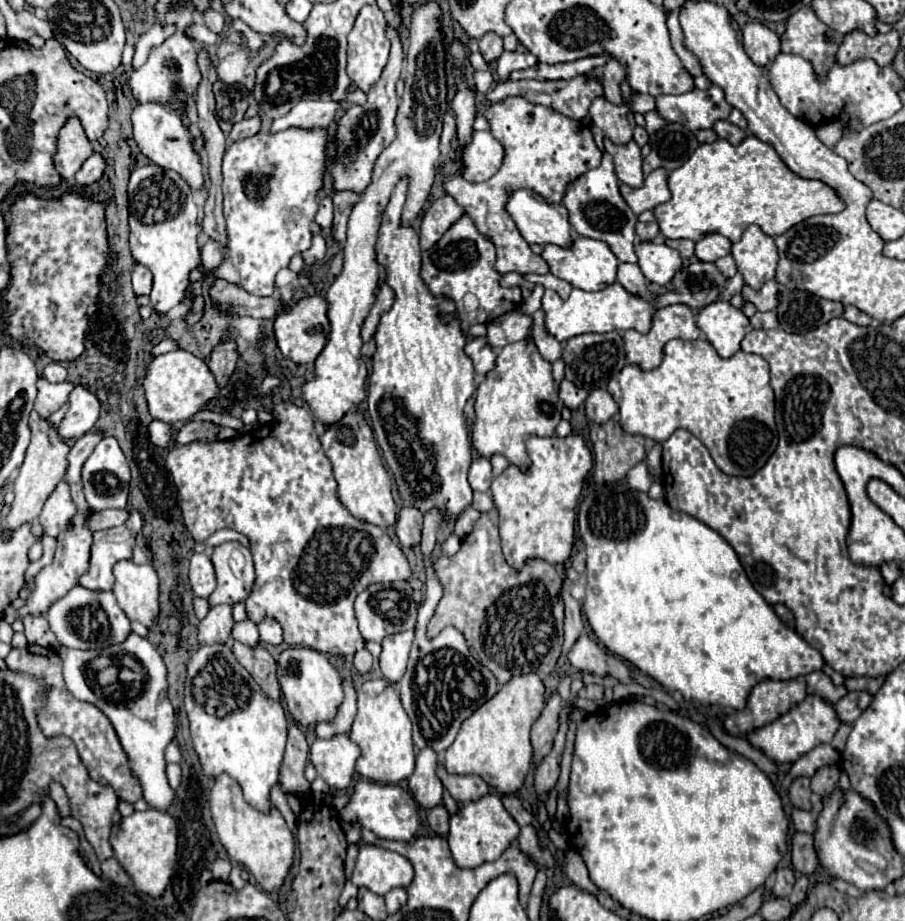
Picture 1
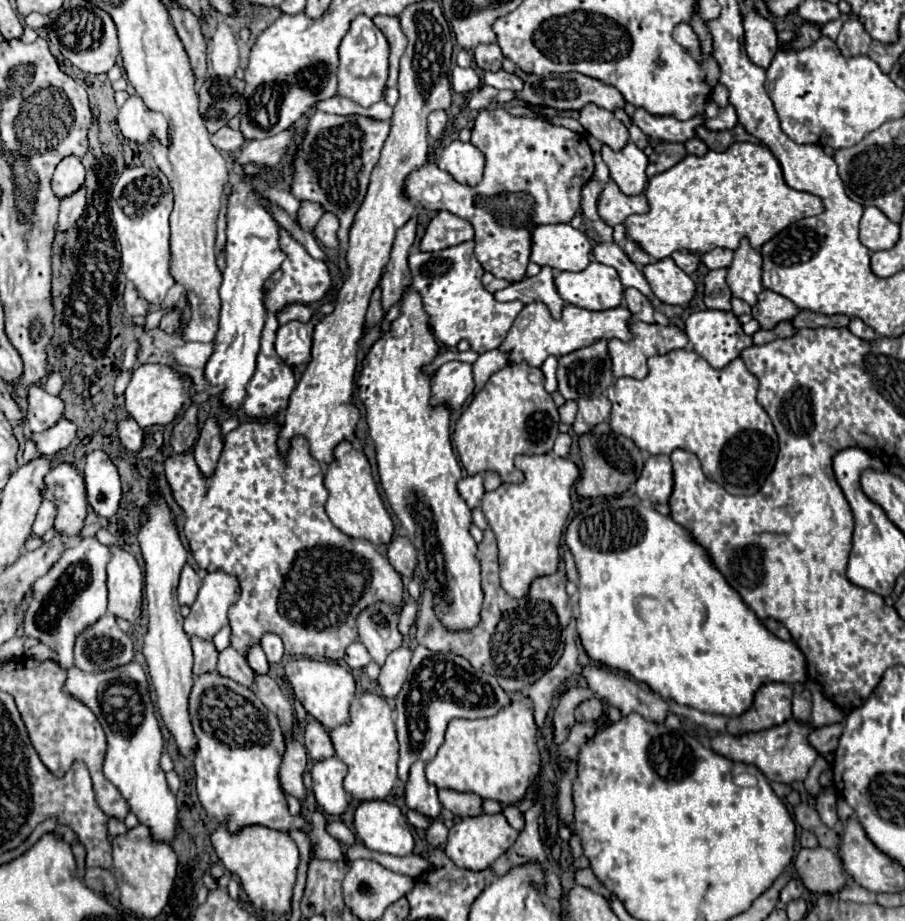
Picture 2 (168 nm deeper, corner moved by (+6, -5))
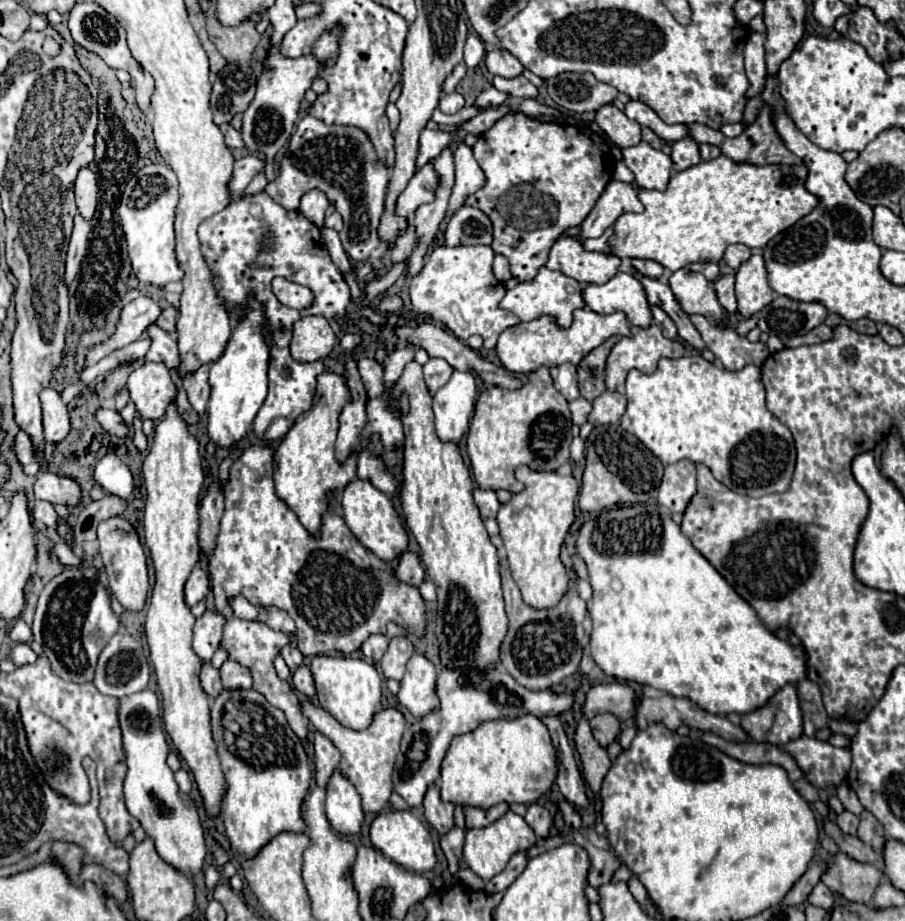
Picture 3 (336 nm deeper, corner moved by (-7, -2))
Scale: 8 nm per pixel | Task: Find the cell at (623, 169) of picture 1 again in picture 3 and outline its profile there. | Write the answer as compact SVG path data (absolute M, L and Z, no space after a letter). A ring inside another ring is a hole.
M640 141L634 147L622 149L624 165L634 173L634 181L642 189L666 189L672 169L672 159L662 151Z

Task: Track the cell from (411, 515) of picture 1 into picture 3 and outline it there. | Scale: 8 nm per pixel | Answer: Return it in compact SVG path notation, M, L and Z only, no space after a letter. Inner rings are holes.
M404 551L400 555L400 561L398 561L398 567L396 567L396 575L398 579L418 587L422 581L424 581L424 567L420 563L420 557L418 553L412 553L412 551Z

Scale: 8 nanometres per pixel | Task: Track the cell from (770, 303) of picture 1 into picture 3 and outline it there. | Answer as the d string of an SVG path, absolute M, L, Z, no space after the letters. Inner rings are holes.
M780 295L758 313L758 327L764 333L786 339L792 335L808 333L820 325L826 315L828 313L824 305L794 301L786 295Z

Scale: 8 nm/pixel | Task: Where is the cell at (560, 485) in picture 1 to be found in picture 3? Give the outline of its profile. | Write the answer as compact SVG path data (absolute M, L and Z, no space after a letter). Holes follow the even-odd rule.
M520 465L516 469L516 477L526 485L524 491L514 493L508 503L504 503L498 511L500 537L506 547L506 555L510 561L510 571L516 585L522 591L524 601L534 609L548 609L562 599L562 593L568 589L568 573L560 561L560 547L564 537L574 523L574 501L578 495L578 479L572 475L560 475L558 471L532 471L528 465Z

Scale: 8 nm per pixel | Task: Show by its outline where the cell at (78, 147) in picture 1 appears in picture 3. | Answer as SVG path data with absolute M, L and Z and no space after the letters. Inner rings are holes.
M82 167L78 171L76 183L74 183L74 195L76 195L76 205L80 215L86 219L92 219L98 203L98 181L88 167Z

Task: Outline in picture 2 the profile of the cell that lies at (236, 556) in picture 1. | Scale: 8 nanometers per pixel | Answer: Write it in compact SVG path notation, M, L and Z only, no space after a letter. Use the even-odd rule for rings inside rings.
M209 572L203 580L199 596L191 606L191 614L183 622L187 636L211 640L223 626L227 626L227 610L237 602L237 578L225 572Z

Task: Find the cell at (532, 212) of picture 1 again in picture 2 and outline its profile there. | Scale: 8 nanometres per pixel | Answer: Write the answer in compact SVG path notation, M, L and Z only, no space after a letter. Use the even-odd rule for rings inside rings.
M571 224L537 226L533 232L531 262L559 272L581 272L589 266L591 240Z

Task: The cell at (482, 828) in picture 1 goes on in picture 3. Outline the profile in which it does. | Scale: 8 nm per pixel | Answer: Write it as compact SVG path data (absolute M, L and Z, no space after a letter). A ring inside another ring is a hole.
M508 811L506 815L502 815L498 821L490 823L488 827L466 829L464 861L486 883L486 881L490 881L494 875L498 875L506 867L506 861L510 859L512 853L522 851L522 849L528 849L534 843L536 843L536 837L534 837L534 831L528 827L528 823L520 815Z

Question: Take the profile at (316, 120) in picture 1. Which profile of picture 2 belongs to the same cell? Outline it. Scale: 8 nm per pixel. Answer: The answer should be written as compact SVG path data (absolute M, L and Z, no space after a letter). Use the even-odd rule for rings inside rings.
M283 130L281 134L265 140L247 142L241 154L235 158L231 172L235 176L241 176L241 172L245 172L243 170L245 164L261 164L261 168L275 168L291 144L293 144L291 130Z

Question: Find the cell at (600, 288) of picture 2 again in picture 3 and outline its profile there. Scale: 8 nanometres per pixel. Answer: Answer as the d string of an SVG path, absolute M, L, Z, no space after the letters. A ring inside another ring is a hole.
M618 271L610 281L602 285L586 283L582 289L582 297L586 305L596 313L608 315L624 311L632 325L646 327L652 323L652 313L646 293L640 281L634 279L630 273Z

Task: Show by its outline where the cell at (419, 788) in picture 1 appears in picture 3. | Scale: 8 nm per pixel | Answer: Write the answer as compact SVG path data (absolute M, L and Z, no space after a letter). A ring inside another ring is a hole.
M432 783L424 795L424 817L440 833L448 833L454 827L454 803L440 799L440 789Z

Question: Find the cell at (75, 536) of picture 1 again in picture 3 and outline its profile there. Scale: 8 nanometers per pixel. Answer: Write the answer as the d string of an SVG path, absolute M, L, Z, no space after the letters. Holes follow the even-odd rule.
M44 471L34 483L34 497L66 507L78 507L82 503L82 489L72 477Z

